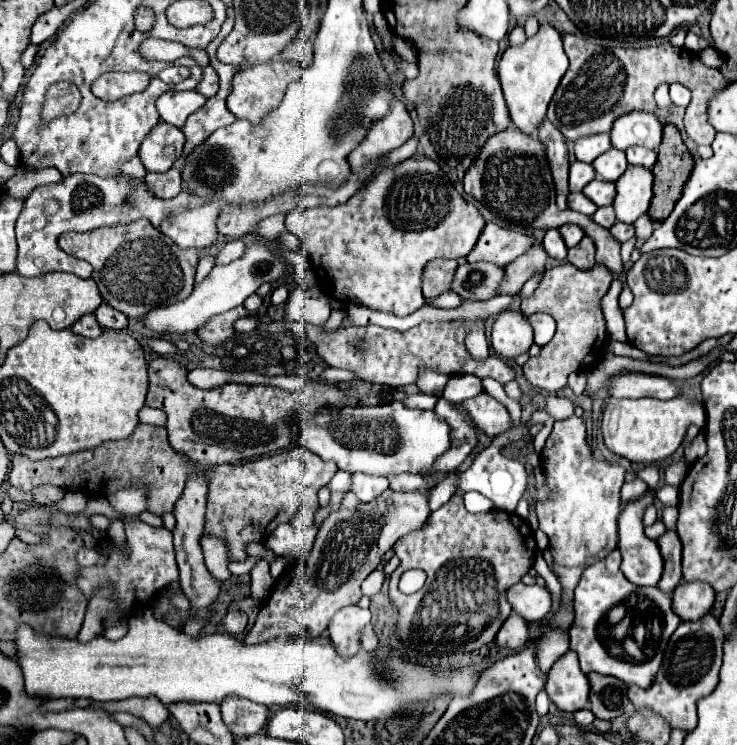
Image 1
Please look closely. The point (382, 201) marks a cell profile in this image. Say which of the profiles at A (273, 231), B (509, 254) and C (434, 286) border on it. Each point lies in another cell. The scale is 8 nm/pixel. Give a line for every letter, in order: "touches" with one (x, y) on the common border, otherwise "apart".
A: touches (283, 223)
B: touches (477, 241)
C: touches (422, 272)

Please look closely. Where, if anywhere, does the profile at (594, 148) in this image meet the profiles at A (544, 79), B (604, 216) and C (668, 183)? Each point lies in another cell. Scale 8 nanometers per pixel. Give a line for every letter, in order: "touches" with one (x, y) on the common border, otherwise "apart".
A: apart
B: apart
C: apart

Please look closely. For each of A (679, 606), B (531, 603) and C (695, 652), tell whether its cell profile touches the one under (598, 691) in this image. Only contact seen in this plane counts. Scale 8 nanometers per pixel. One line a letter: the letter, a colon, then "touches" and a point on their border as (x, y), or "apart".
A: apart
B: apart
C: touches (626, 694)

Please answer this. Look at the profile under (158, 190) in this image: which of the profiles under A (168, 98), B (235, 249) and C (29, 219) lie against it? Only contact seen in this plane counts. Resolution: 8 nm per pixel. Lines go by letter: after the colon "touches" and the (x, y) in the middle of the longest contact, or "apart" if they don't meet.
A: apart
B: apart
C: touches (155, 195)

